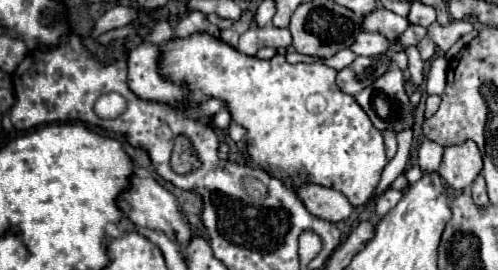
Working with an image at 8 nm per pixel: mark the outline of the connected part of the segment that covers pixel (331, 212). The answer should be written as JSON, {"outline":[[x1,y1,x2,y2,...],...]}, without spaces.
{"outline":[[306,184,298,188,296,194,314,216,330,222,344,222,346,216,350,216,354,210,354,206,346,200,346,196,342,196,338,190,332,188]]}

